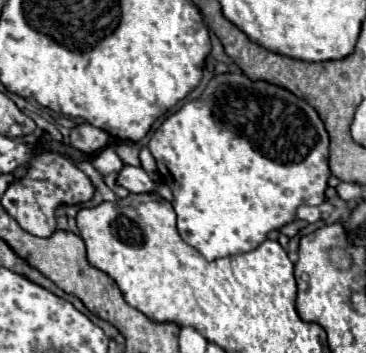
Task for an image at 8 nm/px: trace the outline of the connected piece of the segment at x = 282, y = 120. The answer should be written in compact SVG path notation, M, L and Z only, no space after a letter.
M222 73L222 75L214 75L210 79L210 83L206 85L204 93L190 101L184 103L176 113L172 113L170 117L166 117L162 121L162 125L154 131L148 149L152 153L152 157L156 159L160 177L164 179L164 183L172 189L174 195L174 211L180 219L180 237L192 245L204 259L212 261L212 259L220 259L220 257L230 257L230 255L242 255L248 253L252 249L256 249L270 231L280 231L280 227L284 227L286 223L292 223L296 219L296 209L300 205L320 205L324 203L324 191L328 187L328 179L330 177L330 169L328 165L329 155L329 135L324 129L324 123L320 121L318 113L300 97L296 97L294 93L290 93L284 87L272 85L268 81L252 81L250 77L246 77L244 73Z

